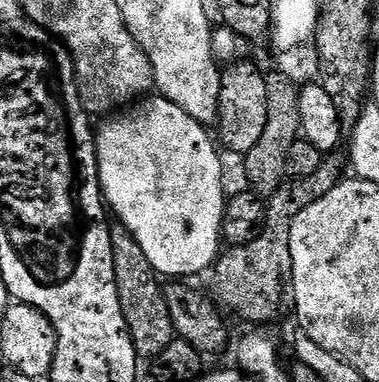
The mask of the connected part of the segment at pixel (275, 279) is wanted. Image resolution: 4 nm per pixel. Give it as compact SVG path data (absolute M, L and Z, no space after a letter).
M335 153L324 158L321 169L310 177L300 179L288 178L286 182L266 200L267 220L265 229L257 241L249 241L249 245L227 247L220 254L214 268L215 291L220 300L224 299L237 314L251 323L267 323L279 315L283 307L283 298L288 298L291 282L291 250L289 249L289 233L293 229L293 221L301 209L309 209L313 201L321 201L325 193L329 193L344 178L343 163Z

